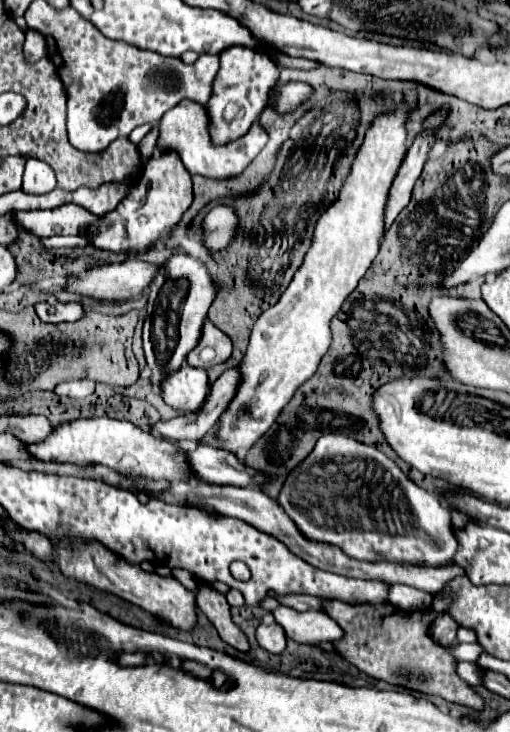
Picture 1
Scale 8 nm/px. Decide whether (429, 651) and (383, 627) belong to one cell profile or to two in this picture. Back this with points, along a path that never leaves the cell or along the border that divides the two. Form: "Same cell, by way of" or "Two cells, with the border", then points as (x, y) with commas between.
Same cell, by way of (419, 639)

